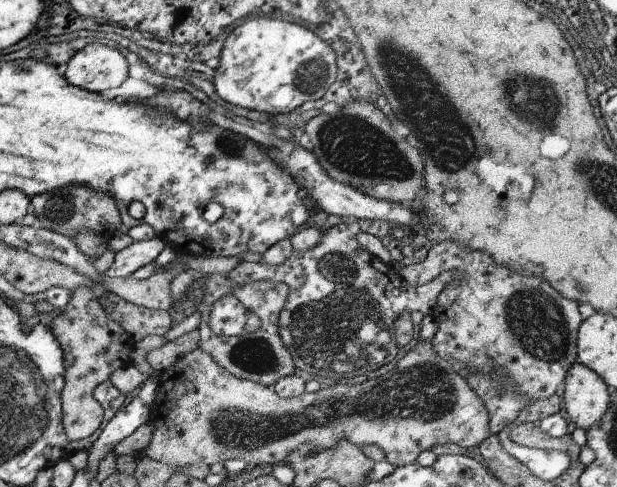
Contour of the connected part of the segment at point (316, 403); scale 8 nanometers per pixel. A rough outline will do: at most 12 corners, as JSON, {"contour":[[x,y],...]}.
{"contour":[[432,342],[380,378],[282,398],[197,348],[146,455],[284,464],[378,445],[395,467],[479,445],[483,400]]}

